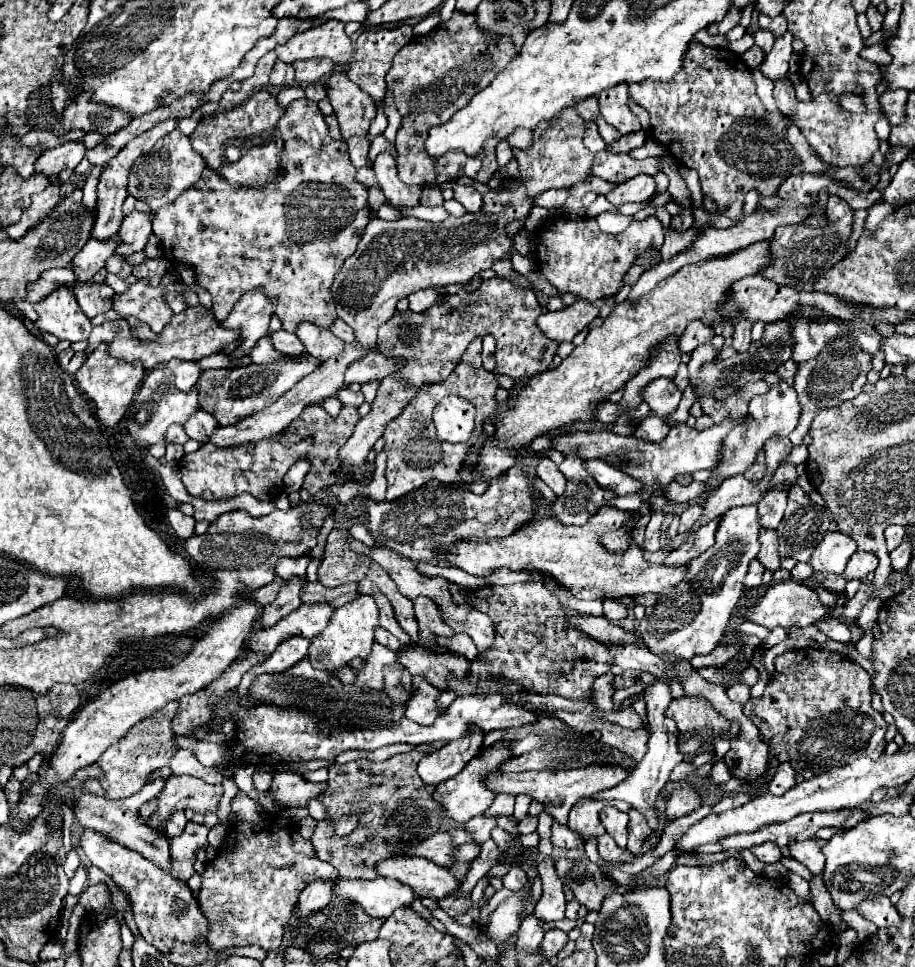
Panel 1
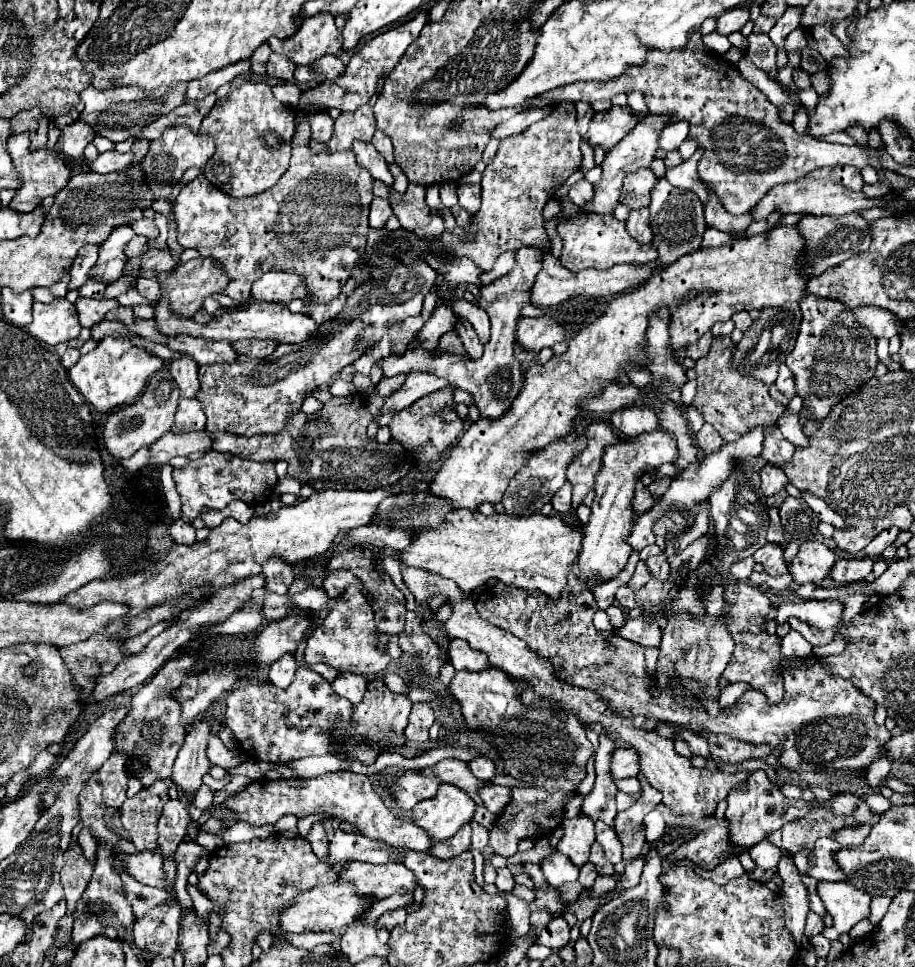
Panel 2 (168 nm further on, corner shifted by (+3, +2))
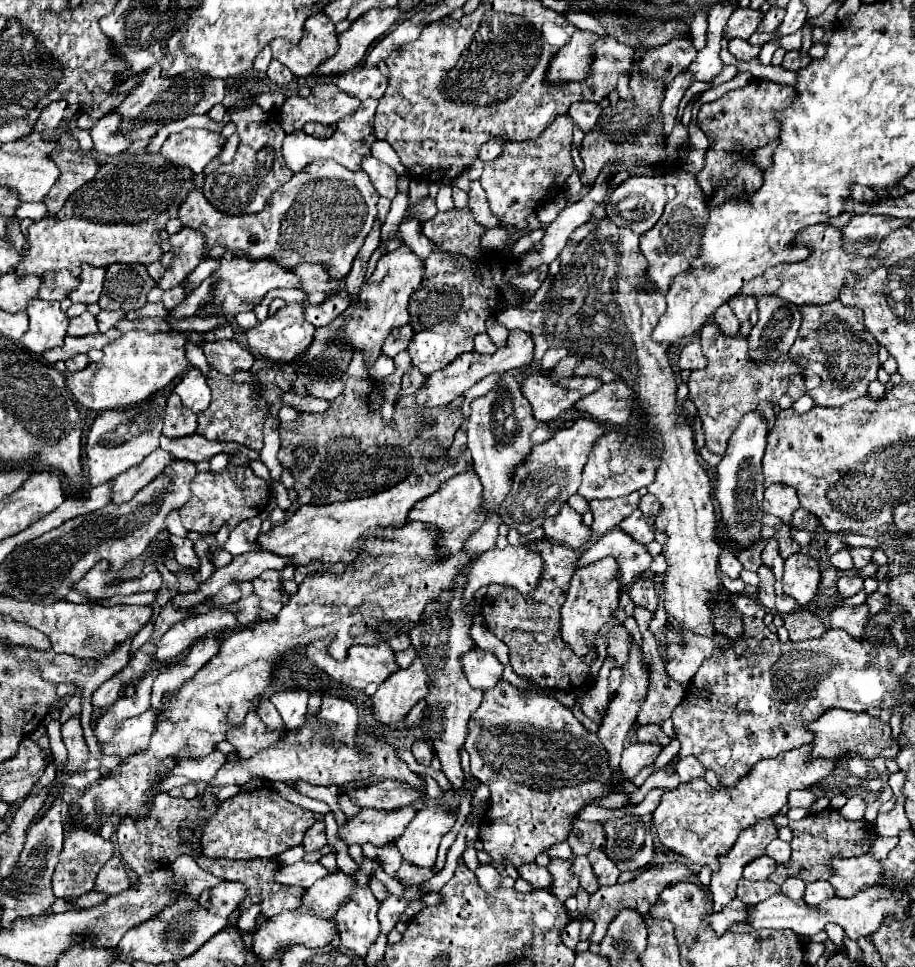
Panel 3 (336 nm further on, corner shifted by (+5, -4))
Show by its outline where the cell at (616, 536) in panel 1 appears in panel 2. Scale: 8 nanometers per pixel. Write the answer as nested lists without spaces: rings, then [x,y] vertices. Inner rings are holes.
[[[655,430],[641,434],[639,438],[623,440],[615,446],[609,446],[603,456],[603,468],[597,474],[595,482],[595,500],[591,506],[591,518],[583,530],[583,546],[577,558],[579,566],[579,580],[587,584],[589,588],[595,588],[597,584],[609,582],[617,578],[617,574],[625,568],[631,546],[627,546],[625,538],[633,526],[633,510],[631,500],[635,494],[635,482],[645,474],[647,470],[661,466],[665,462],[677,460],[677,446],[675,438]]]

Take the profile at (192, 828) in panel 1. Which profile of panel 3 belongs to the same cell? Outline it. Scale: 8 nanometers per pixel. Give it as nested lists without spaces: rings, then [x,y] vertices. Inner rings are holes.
[[[113,856],[99,872],[95,880],[95,890],[103,894],[119,894],[131,888],[131,880],[127,876],[127,866],[119,856]]]

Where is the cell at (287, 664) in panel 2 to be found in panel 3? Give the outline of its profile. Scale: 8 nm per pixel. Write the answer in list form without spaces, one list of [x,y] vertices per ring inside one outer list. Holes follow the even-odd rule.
[[[285,688],[277,694],[273,694],[269,700],[279,710],[287,732],[299,730],[303,726],[303,722],[307,718],[305,714],[307,714],[309,690],[305,690],[305,688]]]

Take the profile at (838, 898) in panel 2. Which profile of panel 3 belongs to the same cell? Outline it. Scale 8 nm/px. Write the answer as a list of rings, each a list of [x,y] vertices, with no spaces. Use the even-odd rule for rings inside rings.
[[[813,882],[813,884],[807,884],[805,888],[805,902],[813,908],[817,908],[821,902],[827,902],[831,900],[835,894],[833,894],[833,886],[825,882]]]

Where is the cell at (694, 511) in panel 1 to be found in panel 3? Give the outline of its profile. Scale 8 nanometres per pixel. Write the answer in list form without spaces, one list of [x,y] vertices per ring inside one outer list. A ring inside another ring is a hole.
[[[639,508],[629,516],[625,518],[621,524],[619,524],[621,530],[629,532],[629,536],[633,536],[633,540],[637,540],[639,544],[649,544],[655,540],[655,518],[653,516],[645,516]]]

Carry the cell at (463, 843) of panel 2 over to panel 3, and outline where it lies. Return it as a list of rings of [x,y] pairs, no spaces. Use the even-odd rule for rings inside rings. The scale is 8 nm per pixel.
[[[403,860],[401,868],[397,870],[397,876],[401,880],[403,886],[413,886],[413,884],[421,884],[421,882],[427,882],[431,880],[431,876],[435,876],[435,868],[425,868],[425,866],[417,866],[417,864],[411,864],[407,860]]]

